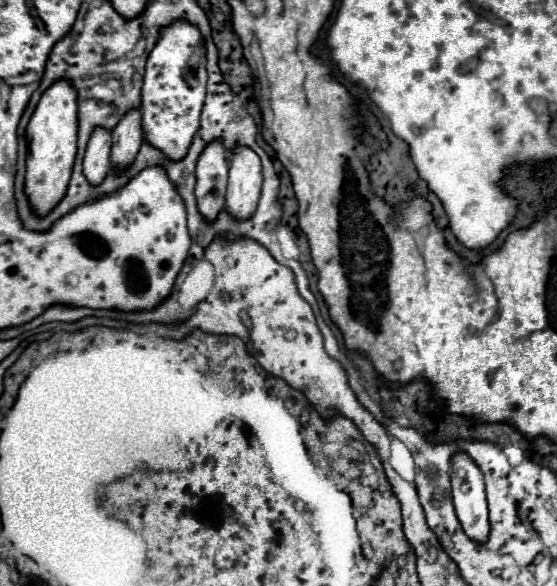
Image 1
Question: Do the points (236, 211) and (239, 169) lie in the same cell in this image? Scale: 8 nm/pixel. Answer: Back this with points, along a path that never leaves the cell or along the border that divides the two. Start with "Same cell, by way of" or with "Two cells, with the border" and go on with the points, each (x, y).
Same cell, by way of (236, 190)

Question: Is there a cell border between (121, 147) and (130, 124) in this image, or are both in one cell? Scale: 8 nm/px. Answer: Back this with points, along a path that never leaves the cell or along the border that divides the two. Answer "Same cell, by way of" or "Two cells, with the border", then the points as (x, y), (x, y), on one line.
Same cell, by way of (124, 132)

